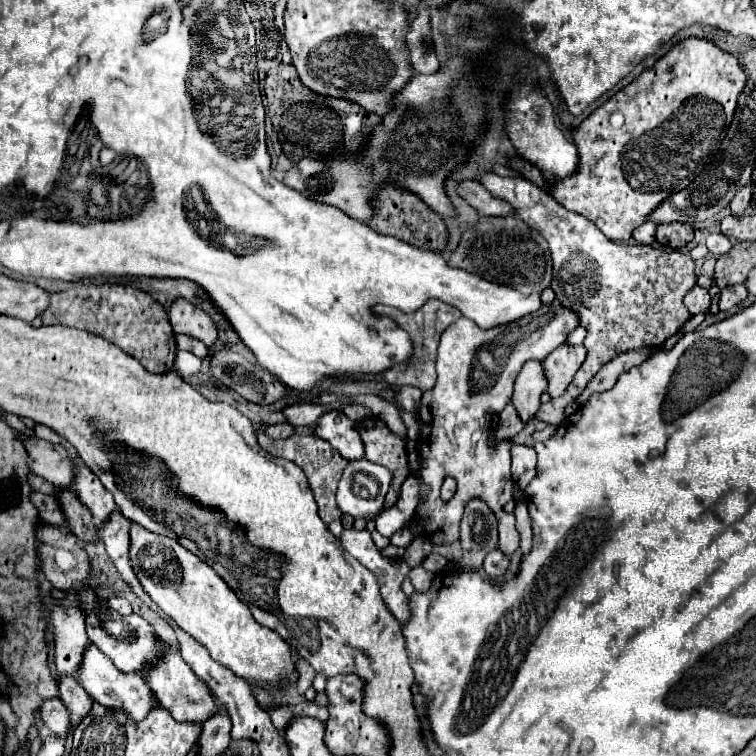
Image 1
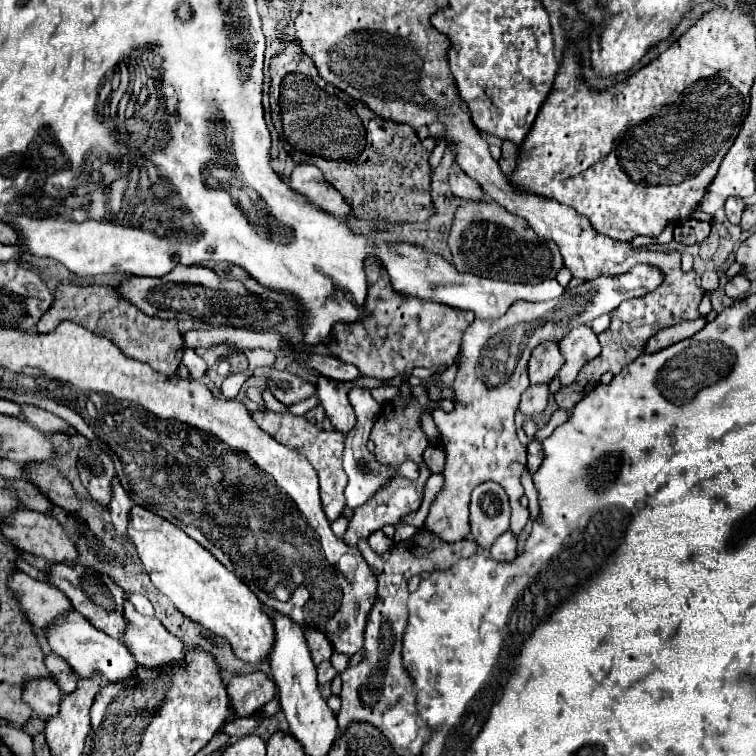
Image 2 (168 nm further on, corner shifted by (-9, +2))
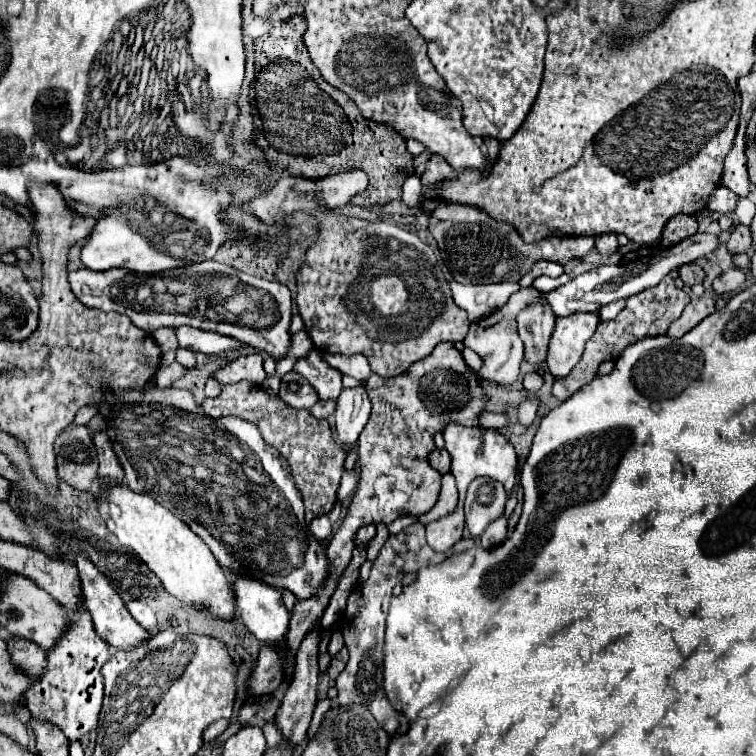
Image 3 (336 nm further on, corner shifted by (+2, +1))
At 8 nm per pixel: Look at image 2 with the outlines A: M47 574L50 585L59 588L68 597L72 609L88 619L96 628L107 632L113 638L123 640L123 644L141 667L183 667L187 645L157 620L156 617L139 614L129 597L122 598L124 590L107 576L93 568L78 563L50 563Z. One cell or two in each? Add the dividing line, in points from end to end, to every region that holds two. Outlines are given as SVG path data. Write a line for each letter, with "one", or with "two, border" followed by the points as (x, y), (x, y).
A: two, border (124, 598), (122, 601), (122, 615), (125, 625), (120, 635), (121, 638)

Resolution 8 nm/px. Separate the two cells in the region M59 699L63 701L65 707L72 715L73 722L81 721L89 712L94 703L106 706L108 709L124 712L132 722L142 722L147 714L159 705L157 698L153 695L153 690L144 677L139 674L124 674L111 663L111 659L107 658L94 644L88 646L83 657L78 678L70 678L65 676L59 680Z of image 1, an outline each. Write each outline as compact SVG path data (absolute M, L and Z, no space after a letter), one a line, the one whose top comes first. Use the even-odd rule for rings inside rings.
M94 644L88 646L76 680L80 682L84 690L95 700L95 703L106 706L111 710L124 712L135 723L142 722L147 714L159 705L157 698L153 695L151 686L148 686L144 677L135 673L124 674L122 671L119 671L111 663L111 659L107 658L107 655L98 650Z
M65 676L59 680L59 699L63 701L65 707L72 715L73 722L81 721L95 703L90 694L86 692L76 678Z

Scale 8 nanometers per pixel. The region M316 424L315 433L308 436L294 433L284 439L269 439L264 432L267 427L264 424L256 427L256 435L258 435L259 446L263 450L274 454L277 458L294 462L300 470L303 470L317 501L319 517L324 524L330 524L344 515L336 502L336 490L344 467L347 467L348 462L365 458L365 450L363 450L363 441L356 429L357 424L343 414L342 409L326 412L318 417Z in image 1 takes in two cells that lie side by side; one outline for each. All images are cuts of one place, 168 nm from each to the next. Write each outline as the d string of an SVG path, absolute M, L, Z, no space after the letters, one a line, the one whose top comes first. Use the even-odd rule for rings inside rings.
M342 409L326 412L316 421L315 435L329 443L331 447L348 462L365 458L363 441L352 422Z
M259 424L256 427L256 435L258 435L259 446L263 450L274 454L277 458L294 462L303 470L307 477L308 484L313 491L315 501L317 501L318 514L324 524L330 524L333 520L340 519L344 514L337 506L336 490L342 478L344 467L347 467L348 461L344 460L340 454L336 453L329 443L314 433L312 435L303 436L302 434L293 434L284 439L269 439L264 430L266 425Z

